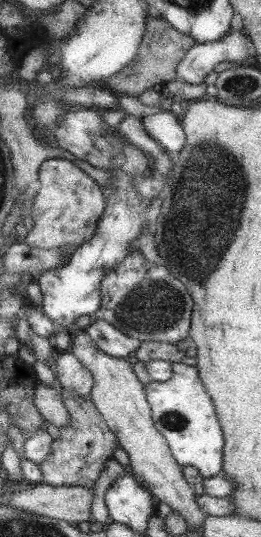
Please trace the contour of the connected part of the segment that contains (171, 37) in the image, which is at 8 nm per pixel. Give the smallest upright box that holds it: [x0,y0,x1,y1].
[99,16,195,96]

